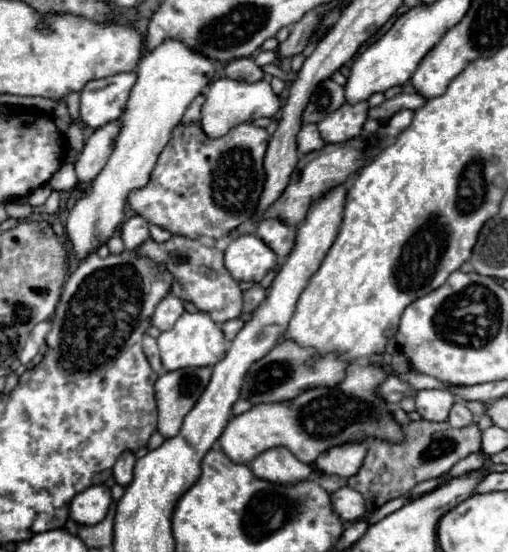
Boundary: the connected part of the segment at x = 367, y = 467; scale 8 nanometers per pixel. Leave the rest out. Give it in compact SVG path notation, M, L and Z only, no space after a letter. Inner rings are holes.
M418 420L402 428L406 432L406 440L402 444L386 444L384 440L370 440L368 454L364 458L360 472L348 478L348 486L364 496L368 510L374 510L380 498L382 504L386 504L394 498L408 496L410 490L422 480L446 474L458 460L480 450L480 430L476 422L470 424L470 428L454 428L448 422Z

